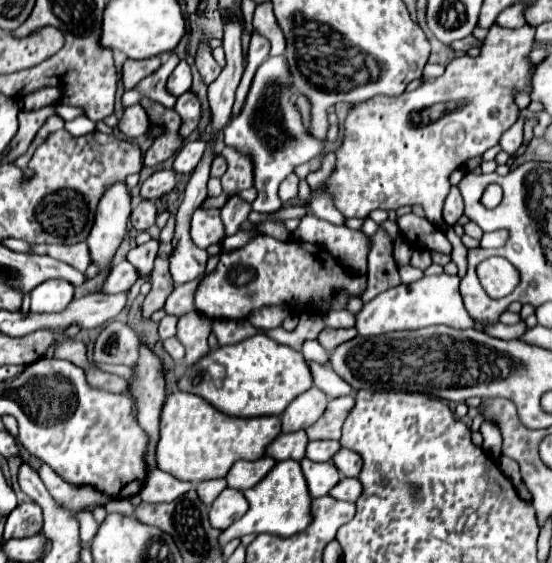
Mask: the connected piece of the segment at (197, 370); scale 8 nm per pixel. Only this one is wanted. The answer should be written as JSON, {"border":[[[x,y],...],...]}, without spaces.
{"border":[[[264,333],[208,351],[184,371],[178,389],[200,395],[216,409],[234,417],[280,415],[300,393],[312,387],[310,369],[300,351],[280,345]]]}

